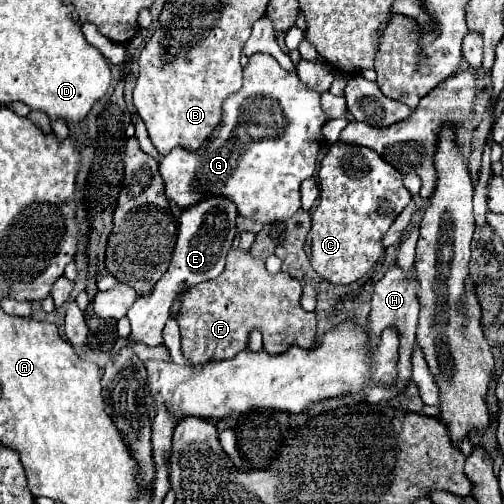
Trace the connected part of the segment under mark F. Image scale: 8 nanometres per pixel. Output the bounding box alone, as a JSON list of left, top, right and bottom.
[175,248,315,364]

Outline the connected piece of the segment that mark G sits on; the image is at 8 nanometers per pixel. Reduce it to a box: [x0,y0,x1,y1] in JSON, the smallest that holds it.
[161,54,325,222]

